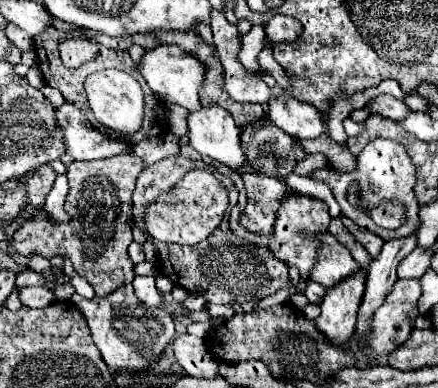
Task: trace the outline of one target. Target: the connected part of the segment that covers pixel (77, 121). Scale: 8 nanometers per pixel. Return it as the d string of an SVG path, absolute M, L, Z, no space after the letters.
M63 102L55 108L57 126L63 130L65 152L73 160L101 160L117 154L129 152L129 144L101 134L91 122L81 114L73 102Z

